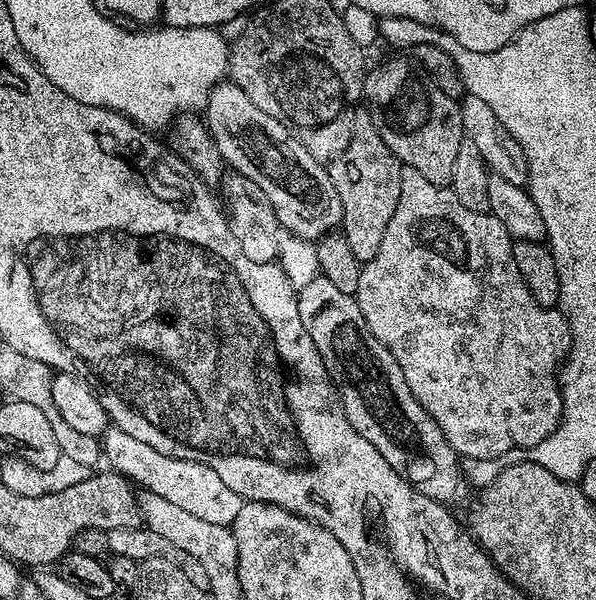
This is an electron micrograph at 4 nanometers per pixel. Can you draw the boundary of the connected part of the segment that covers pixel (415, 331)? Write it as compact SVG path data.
M401 168L400 178L402 195L398 195L394 219L390 219L390 227L386 227L386 235L382 235L382 247L378 247L378 255L374 255L374 259L363 262L360 266L358 291L354 296L362 311L362 319L366 319L366 327L374 331L374 339L378 339L378 343L382 343L386 351L394 355L394 359L402 367L402 375L406 375L406 383L410 383L410 391L414 391L420 406L431 415L434 423L438 423L438 427L444 432L450 447L457 455L468 461L485 461L503 458L503 453L508 453L511 449L535 450L538 443L545 441L560 426L562 395L558 374L561 365L567 361L572 346L570 323L559 308L539 305L534 295L530 295L514 263L512 237L506 231L506 227L498 223L496 217L462 207L462 203L458 203L458 195L454 195L451 188L430 183L430 179L426 179L426 175L419 171Z

